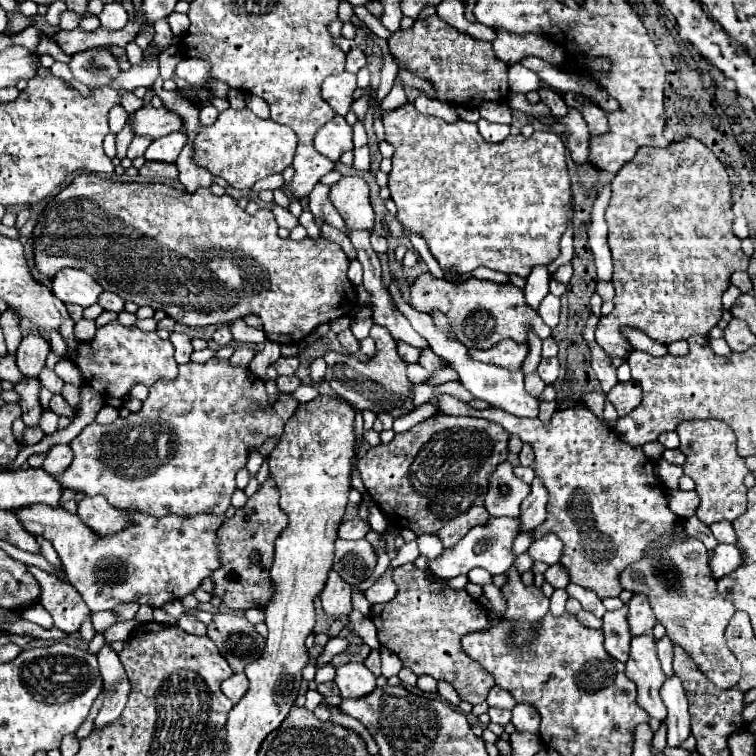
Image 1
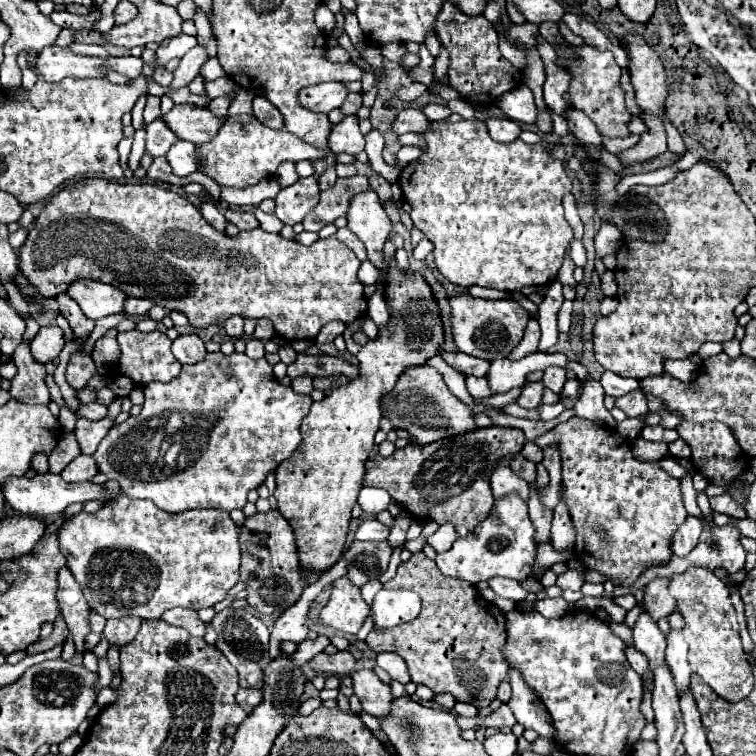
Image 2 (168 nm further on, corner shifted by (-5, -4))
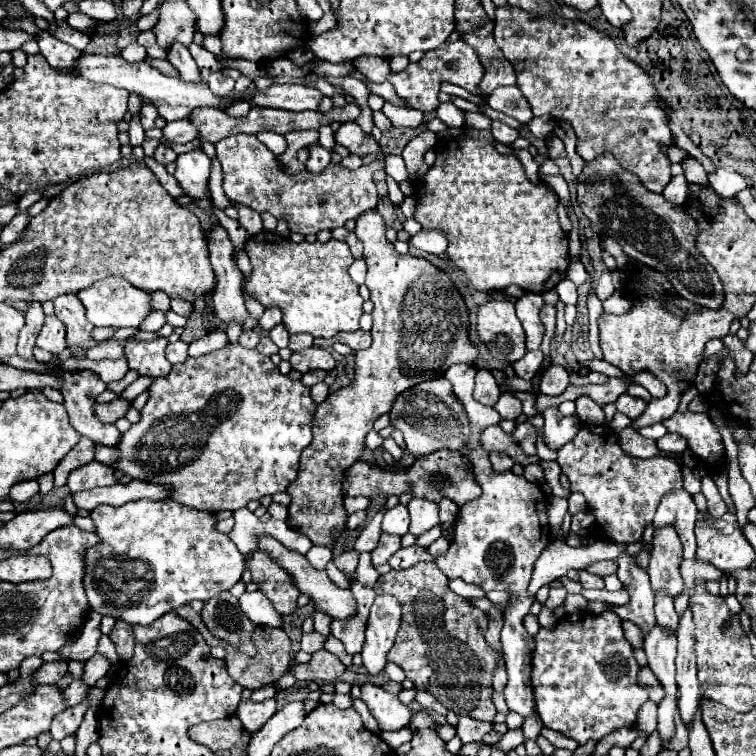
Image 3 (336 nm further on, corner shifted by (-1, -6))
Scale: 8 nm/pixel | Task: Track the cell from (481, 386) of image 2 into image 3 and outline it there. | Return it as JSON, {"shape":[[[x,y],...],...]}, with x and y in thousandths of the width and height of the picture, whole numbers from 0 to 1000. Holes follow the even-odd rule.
{"shape":[[[632,489],[630,492],[630,513],[627,513],[627,529],[653,537],[659,524],[664,521],[661,511],[656,511],[656,500],[648,489]]]}

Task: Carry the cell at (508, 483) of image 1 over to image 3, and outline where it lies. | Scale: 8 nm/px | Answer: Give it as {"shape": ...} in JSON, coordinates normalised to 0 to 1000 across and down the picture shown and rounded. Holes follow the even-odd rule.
{"shape":[[[651,598],[648,608],[651,608],[653,622],[675,622],[680,616],[680,608],[667,598]]]}

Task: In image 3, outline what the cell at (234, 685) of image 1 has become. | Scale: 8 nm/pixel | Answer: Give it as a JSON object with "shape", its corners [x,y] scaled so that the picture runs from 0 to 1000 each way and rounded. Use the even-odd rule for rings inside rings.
{"shape":[[[323,926],[315,934],[315,950],[323,958],[323,966],[328,968],[328,974],[336,974],[368,939],[365,926],[349,926],[349,929],[333,929],[333,926]]]}

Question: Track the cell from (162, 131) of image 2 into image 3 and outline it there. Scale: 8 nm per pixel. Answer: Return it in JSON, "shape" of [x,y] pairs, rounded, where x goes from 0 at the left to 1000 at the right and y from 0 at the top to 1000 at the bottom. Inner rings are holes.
{"shape":[[[251,159],[222,161],[214,175],[217,175],[217,180],[220,180],[222,185],[238,188],[238,190],[246,190],[246,188],[254,188],[254,185],[262,183],[262,169],[259,169]]]}

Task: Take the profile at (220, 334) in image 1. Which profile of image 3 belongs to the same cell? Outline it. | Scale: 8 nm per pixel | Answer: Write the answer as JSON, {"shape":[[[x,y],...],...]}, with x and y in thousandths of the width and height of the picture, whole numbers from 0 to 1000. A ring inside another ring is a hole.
{"shape":[[[294,299],[283,302],[275,324],[278,347],[286,360],[286,370],[288,370],[288,378],[280,389],[286,418],[294,426],[304,426],[304,423],[323,426],[328,418],[323,394],[317,386],[317,373],[323,365],[317,362],[312,347],[307,344],[310,325]]]}

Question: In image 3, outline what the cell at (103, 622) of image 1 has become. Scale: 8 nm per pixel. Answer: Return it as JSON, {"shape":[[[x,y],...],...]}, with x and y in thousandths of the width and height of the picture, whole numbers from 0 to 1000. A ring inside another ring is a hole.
{"shape":[[[124,865],[119,873],[114,873],[111,892],[108,892],[108,902],[111,902],[116,910],[124,910],[127,902],[130,902],[132,897],[138,897],[143,886],[146,886],[146,876],[143,876],[138,868]]]}

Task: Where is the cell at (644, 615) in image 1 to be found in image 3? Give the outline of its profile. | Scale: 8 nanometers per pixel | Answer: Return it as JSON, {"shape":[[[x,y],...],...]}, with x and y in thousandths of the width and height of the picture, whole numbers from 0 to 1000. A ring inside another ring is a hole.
{"shape":[[[878,696],[865,704],[857,749],[862,778],[881,780],[892,788],[899,786],[905,780],[905,767],[899,762],[902,741],[902,717],[897,712],[897,704],[889,701],[889,696]]]}

